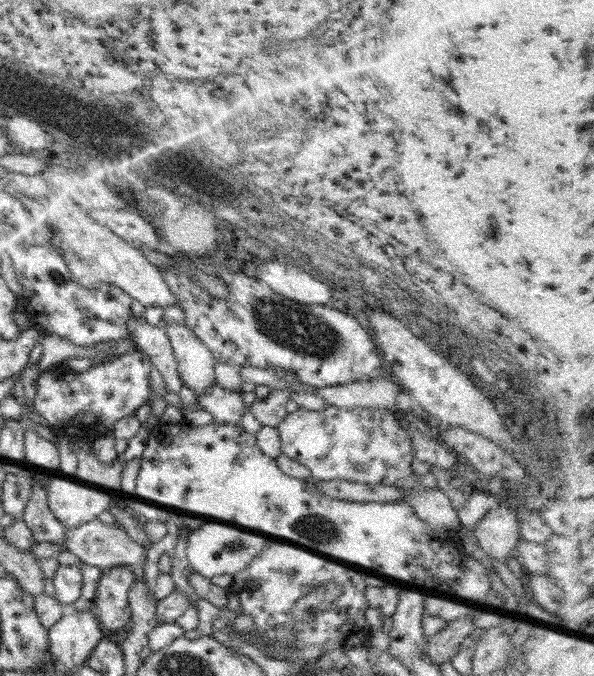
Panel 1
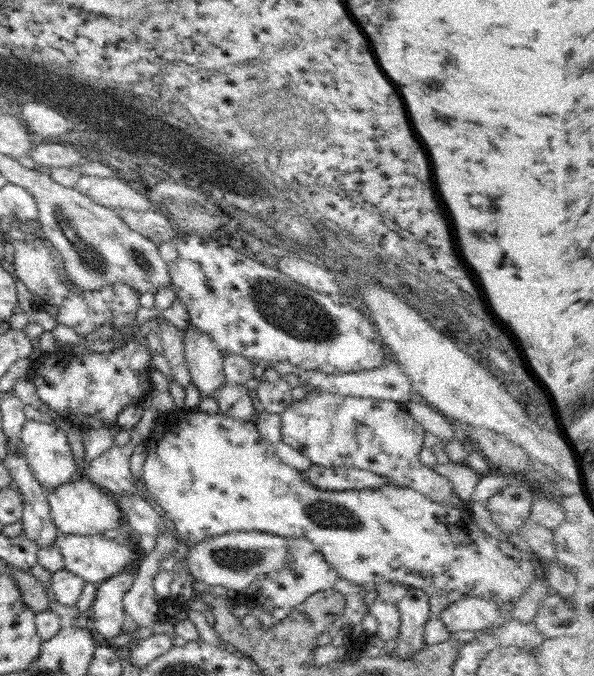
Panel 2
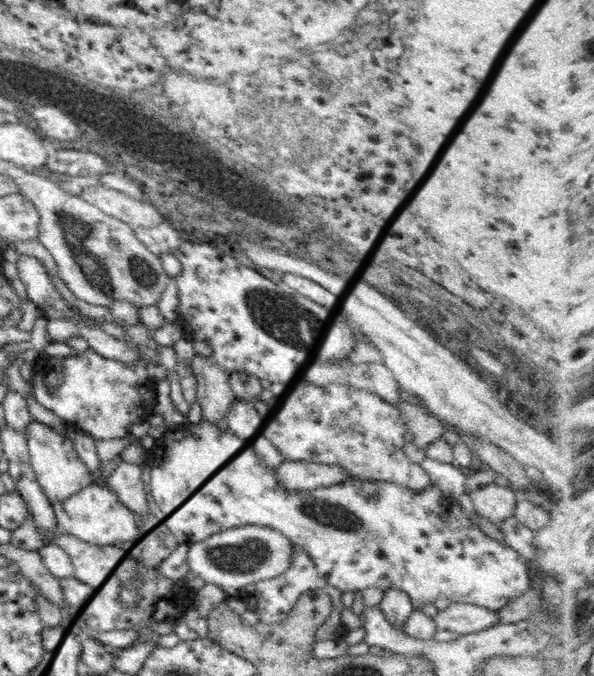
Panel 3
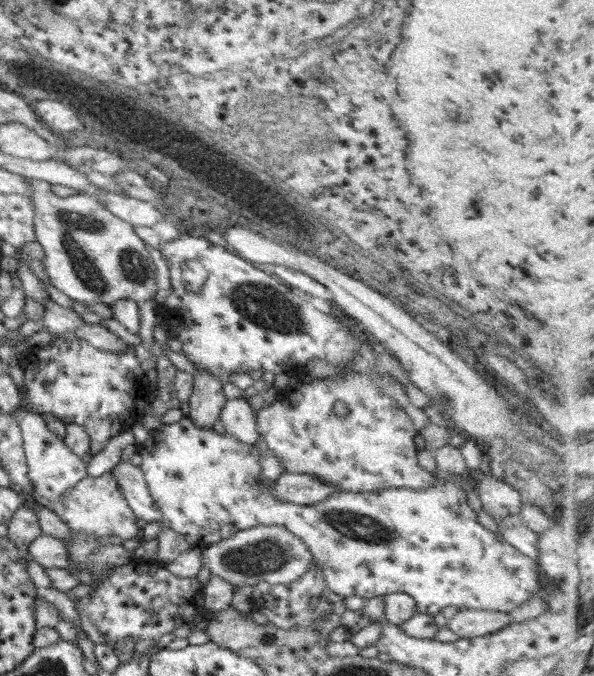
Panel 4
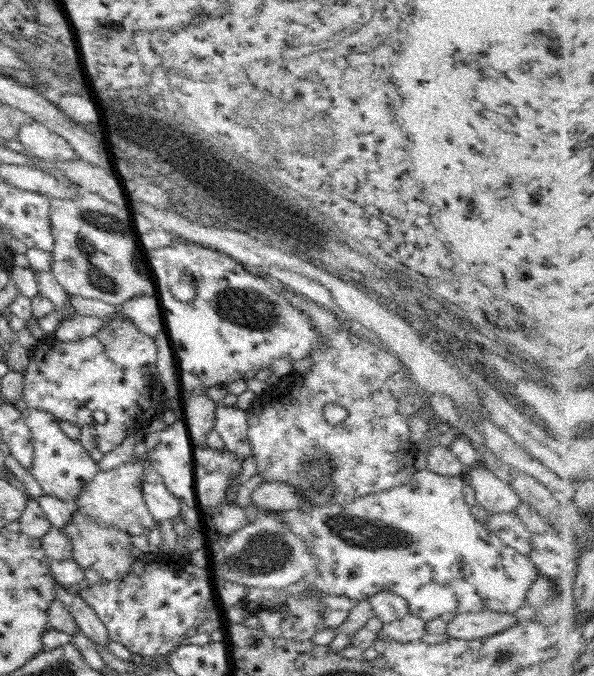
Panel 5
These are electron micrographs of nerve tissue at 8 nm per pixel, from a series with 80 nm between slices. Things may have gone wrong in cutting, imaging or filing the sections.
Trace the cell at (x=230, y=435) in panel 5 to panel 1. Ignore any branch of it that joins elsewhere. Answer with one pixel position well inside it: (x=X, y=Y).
(x=227, y=407)

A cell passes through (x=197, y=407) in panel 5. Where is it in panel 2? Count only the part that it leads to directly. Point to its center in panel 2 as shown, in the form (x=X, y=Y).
(x=205, y=360)

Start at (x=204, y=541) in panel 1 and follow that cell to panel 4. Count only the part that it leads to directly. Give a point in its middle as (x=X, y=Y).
(x=264, y=554)

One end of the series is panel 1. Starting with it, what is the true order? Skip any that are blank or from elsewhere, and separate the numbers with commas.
1, 2, 3, 4, 5

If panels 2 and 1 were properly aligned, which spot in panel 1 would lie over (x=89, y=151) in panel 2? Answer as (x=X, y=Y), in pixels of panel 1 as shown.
(x=78, y=162)

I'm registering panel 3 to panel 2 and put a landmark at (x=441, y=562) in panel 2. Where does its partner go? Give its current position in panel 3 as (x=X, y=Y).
(x=425, y=562)

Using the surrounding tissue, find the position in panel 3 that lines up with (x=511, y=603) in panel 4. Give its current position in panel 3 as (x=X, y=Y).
(x=508, y=601)

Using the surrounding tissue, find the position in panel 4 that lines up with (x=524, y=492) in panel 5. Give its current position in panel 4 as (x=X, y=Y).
(x=529, y=491)

